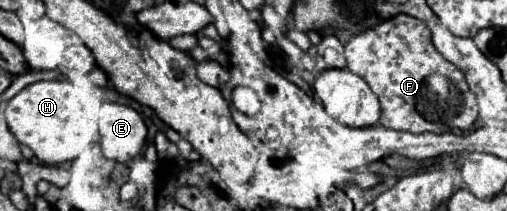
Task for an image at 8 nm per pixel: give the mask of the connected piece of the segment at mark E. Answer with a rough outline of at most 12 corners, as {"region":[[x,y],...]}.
{"region":[[105,102],[99,114],[101,148],[129,162],[147,138],[137,110]]}

